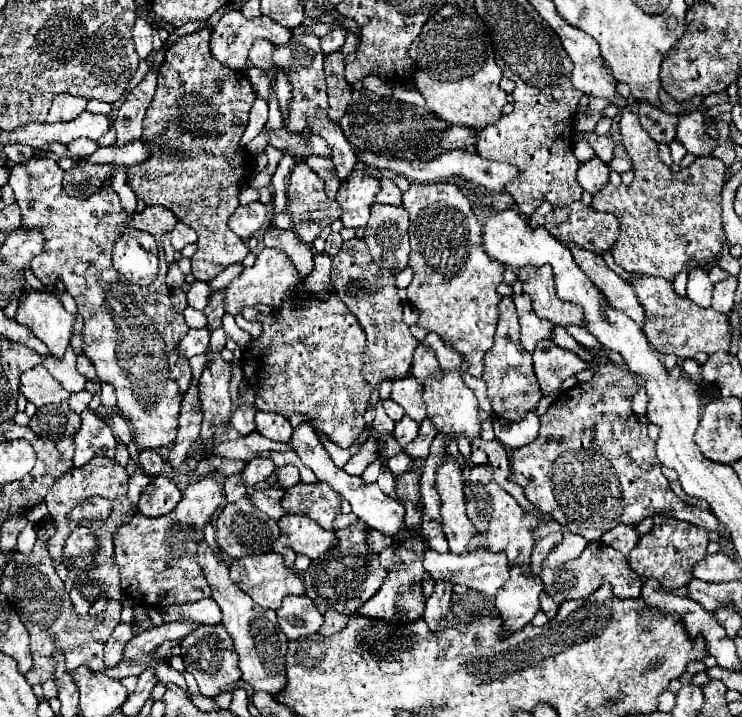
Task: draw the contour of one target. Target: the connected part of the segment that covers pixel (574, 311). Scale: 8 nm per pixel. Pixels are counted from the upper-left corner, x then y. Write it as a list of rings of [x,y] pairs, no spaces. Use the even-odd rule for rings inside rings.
[[[523,267],[517,273],[517,279],[523,283],[523,293],[533,301],[533,309],[541,319],[551,321],[553,325],[581,325],[583,309],[579,305],[561,301],[555,295],[553,271],[545,267]]]

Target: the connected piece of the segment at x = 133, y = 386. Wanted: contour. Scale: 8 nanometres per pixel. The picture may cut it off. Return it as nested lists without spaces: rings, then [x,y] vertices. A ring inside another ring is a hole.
[[[31,159],[11,169],[9,187],[21,207],[21,227],[39,229],[45,237],[43,253],[31,261],[33,275],[45,287],[53,279],[61,279],[73,295],[83,315],[83,355],[91,359],[97,375],[117,389],[117,407],[129,421],[135,443],[141,449],[173,445],[179,429],[183,393],[191,385],[189,361],[175,353],[189,327],[183,315],[173,311],[171,291],[165,285],[167,263],[163,257],[163,235],[173,231],[177,219],[165,207],[145,207],[143,213],[127,217],[111,187],[101,187],[85,199],[70,197],[61,185],[64,173],[53,159]],[[125,225],[153,233],[159,245],[159,273],[151,285],[131,285],[113,269],[113,243]]]

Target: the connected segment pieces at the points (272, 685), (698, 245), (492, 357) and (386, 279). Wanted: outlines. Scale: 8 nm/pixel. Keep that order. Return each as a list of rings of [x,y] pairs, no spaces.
[[[203,541],[199,545],[199,565],[203,567],[203,573],[207,577],[207,583],[213,591],[213,599],[223,609],[223,625],[227,633],[233,639],[235,651],[239,655],[239,667],[243,671],[243,681],[253,685],[255,691],[267,691],[271,695],[277,695],[285,687],[285,651],[287,651],[287,637],[283,637],[283,631],[279,629],[277,615],[271,609],[263,609],[255,605],[255,601],[237,589],[237,585],[229,579],[229,567],[219,563],[209,549],[209,545]]]
[[[629,111],[621,115],[621,137],[633,161],[635,179],[631,185],[620,185],[618,188],[608,183],[603,187],[603,191],[593,195],[593,203],[591,203],[595,211],[613,213],[619,221],[621,233],[615,239],[615,245],[611,247],[615,263],[625,271],[663,277],[669,283],[673,283],[681,271],[687,271],[689,263],[699,263],[701,269],[715,263],[717,253],[725,245],[725,233],[723,233],[723,221],[721,221],[721,191],[725,183],[725,163],[715,157],[697,157],[690,167],[673,173],[671,167],[661,163],[657,155],[659,143],[651,139],[649,133],[641,127],[639,117]]]
[[[501,297],[497,309],[499,309],[499,321],[495,331],[495,343],[485,353],[485,369],[481,379],[487,383],[487,399],[491,401],[493,413],[509,421],[519,421],[525,417],[525,413],[537,409],[541,389],[533,373],[531,355],[519,343],[519,319],[515,313],[513,297]]]
[[[351,239],[345,241],[339,253],[333,257],[331,281],[337,295],[357,317],[367,335],[367,349],[363,351],[363,379],[367,381],[367,385],[375,389],[383,379],[405,377],[411,369],[413,351],[419,341],[403,323],[403,305],[397,295],[395,275],[373,263],[365,241]]]

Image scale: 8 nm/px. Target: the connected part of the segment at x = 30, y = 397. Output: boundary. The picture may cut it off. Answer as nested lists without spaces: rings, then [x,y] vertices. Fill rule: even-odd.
[[[35,365],[21,375],[19,391],[27,401],[35,403],[37,407],[69,399],[69,391],[65,391],[43,365]]]

